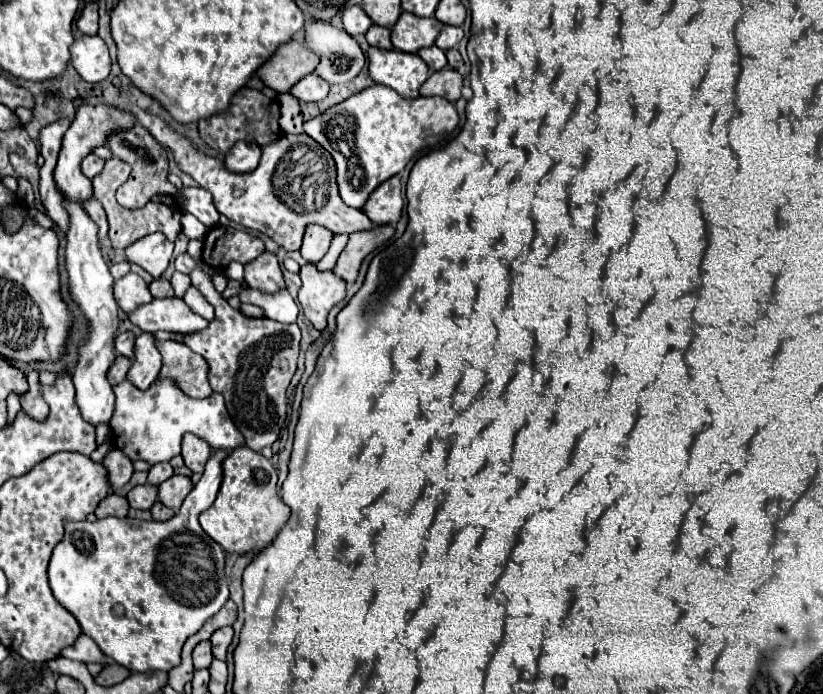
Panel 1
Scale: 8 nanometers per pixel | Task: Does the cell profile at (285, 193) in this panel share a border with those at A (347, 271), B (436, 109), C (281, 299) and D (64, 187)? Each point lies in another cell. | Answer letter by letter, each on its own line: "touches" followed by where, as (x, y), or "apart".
A: touches (361, 230)
B: touches (336, 170)
C: apart
D: touches (128, 113)

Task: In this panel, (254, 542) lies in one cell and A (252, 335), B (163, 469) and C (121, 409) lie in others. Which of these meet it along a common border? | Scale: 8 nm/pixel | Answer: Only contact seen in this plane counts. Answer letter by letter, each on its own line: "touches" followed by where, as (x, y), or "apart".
A: touches (252, 449)
B: apart
C: touches (237, 447)

